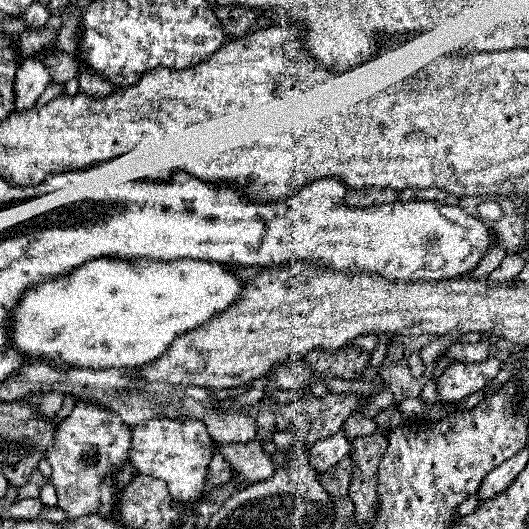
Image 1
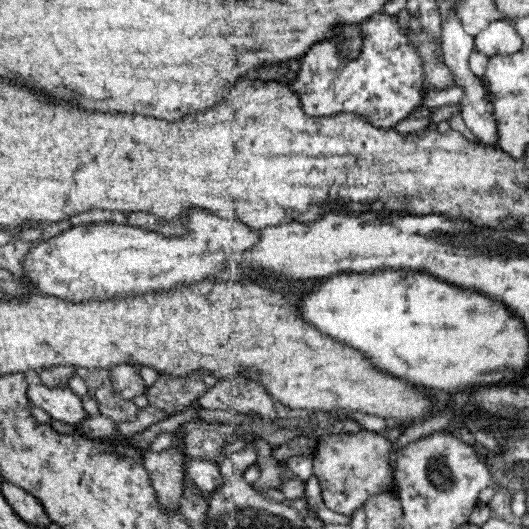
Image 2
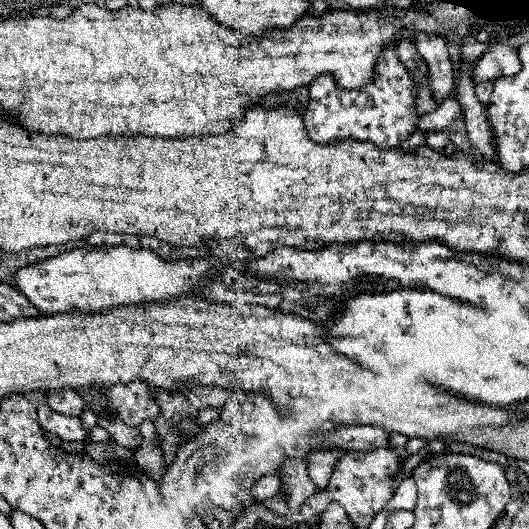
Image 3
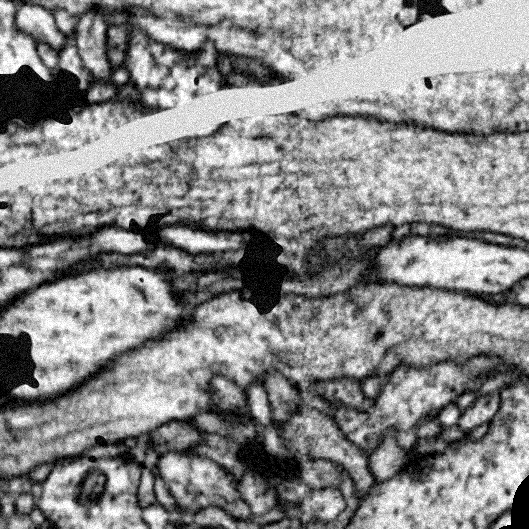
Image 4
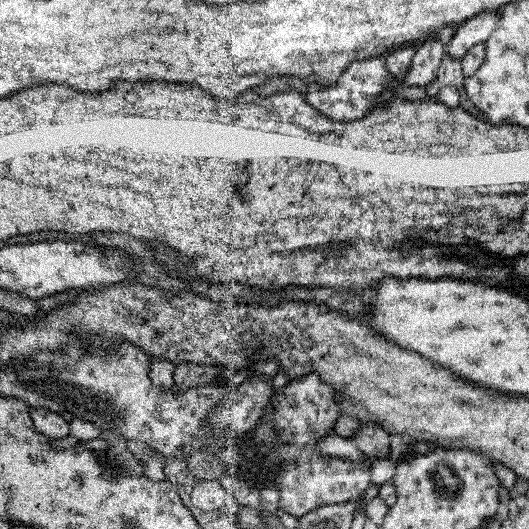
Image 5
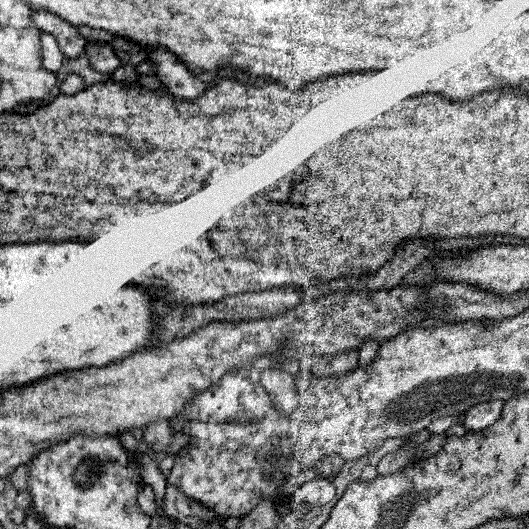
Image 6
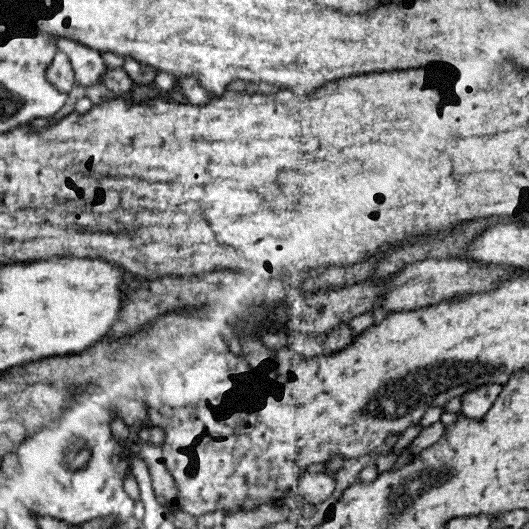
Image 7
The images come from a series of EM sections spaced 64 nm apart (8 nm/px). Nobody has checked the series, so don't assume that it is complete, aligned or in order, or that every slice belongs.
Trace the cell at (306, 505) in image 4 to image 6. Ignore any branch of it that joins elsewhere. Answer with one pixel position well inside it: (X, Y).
(318, 493)

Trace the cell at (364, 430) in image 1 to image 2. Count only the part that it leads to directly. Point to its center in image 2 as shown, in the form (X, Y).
(164, 441)

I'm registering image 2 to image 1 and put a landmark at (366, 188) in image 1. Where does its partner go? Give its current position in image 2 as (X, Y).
(157, 214)

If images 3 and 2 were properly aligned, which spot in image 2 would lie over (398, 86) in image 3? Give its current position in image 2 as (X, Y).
(392, 62)

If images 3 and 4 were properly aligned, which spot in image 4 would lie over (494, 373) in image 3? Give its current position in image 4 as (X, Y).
(56, 369)

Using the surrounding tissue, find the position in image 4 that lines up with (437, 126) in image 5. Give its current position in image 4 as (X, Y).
(87, 125)

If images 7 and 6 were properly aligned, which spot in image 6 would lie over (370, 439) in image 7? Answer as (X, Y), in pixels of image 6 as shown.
(373, 445)

